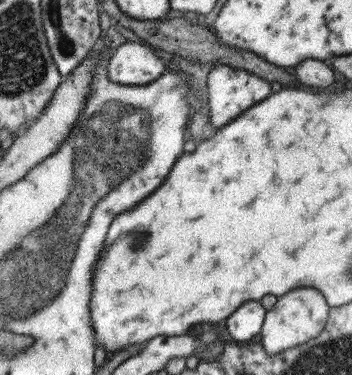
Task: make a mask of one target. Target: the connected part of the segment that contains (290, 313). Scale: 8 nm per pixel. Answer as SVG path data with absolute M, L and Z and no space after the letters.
M299 287L276 298L269 311L264 313L259 330L259 341L267 355L291 349L313 339L326 324L330 307L319 290Z

